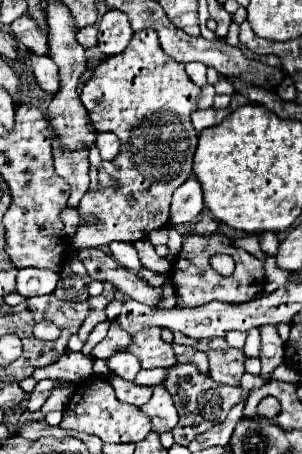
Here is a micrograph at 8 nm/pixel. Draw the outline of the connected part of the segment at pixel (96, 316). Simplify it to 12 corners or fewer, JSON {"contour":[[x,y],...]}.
{"contour":[[92,311],[80,331],[80,341],[86,341],[90,331],[106,321],[104,311]]}

